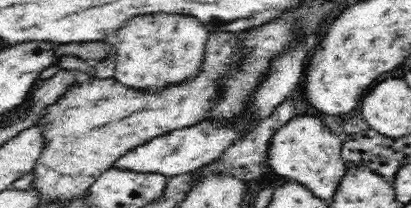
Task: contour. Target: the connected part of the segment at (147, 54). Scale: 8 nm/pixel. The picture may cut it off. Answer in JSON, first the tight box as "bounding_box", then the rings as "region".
{"bounding_box":[114,16,210,94],"region":[[[138,16],[128,28],[122,28],[116,38],[114,78],[126,88],[156,94],[162,88],[172,88],[200,76],[210,32],[186,16]]]}

